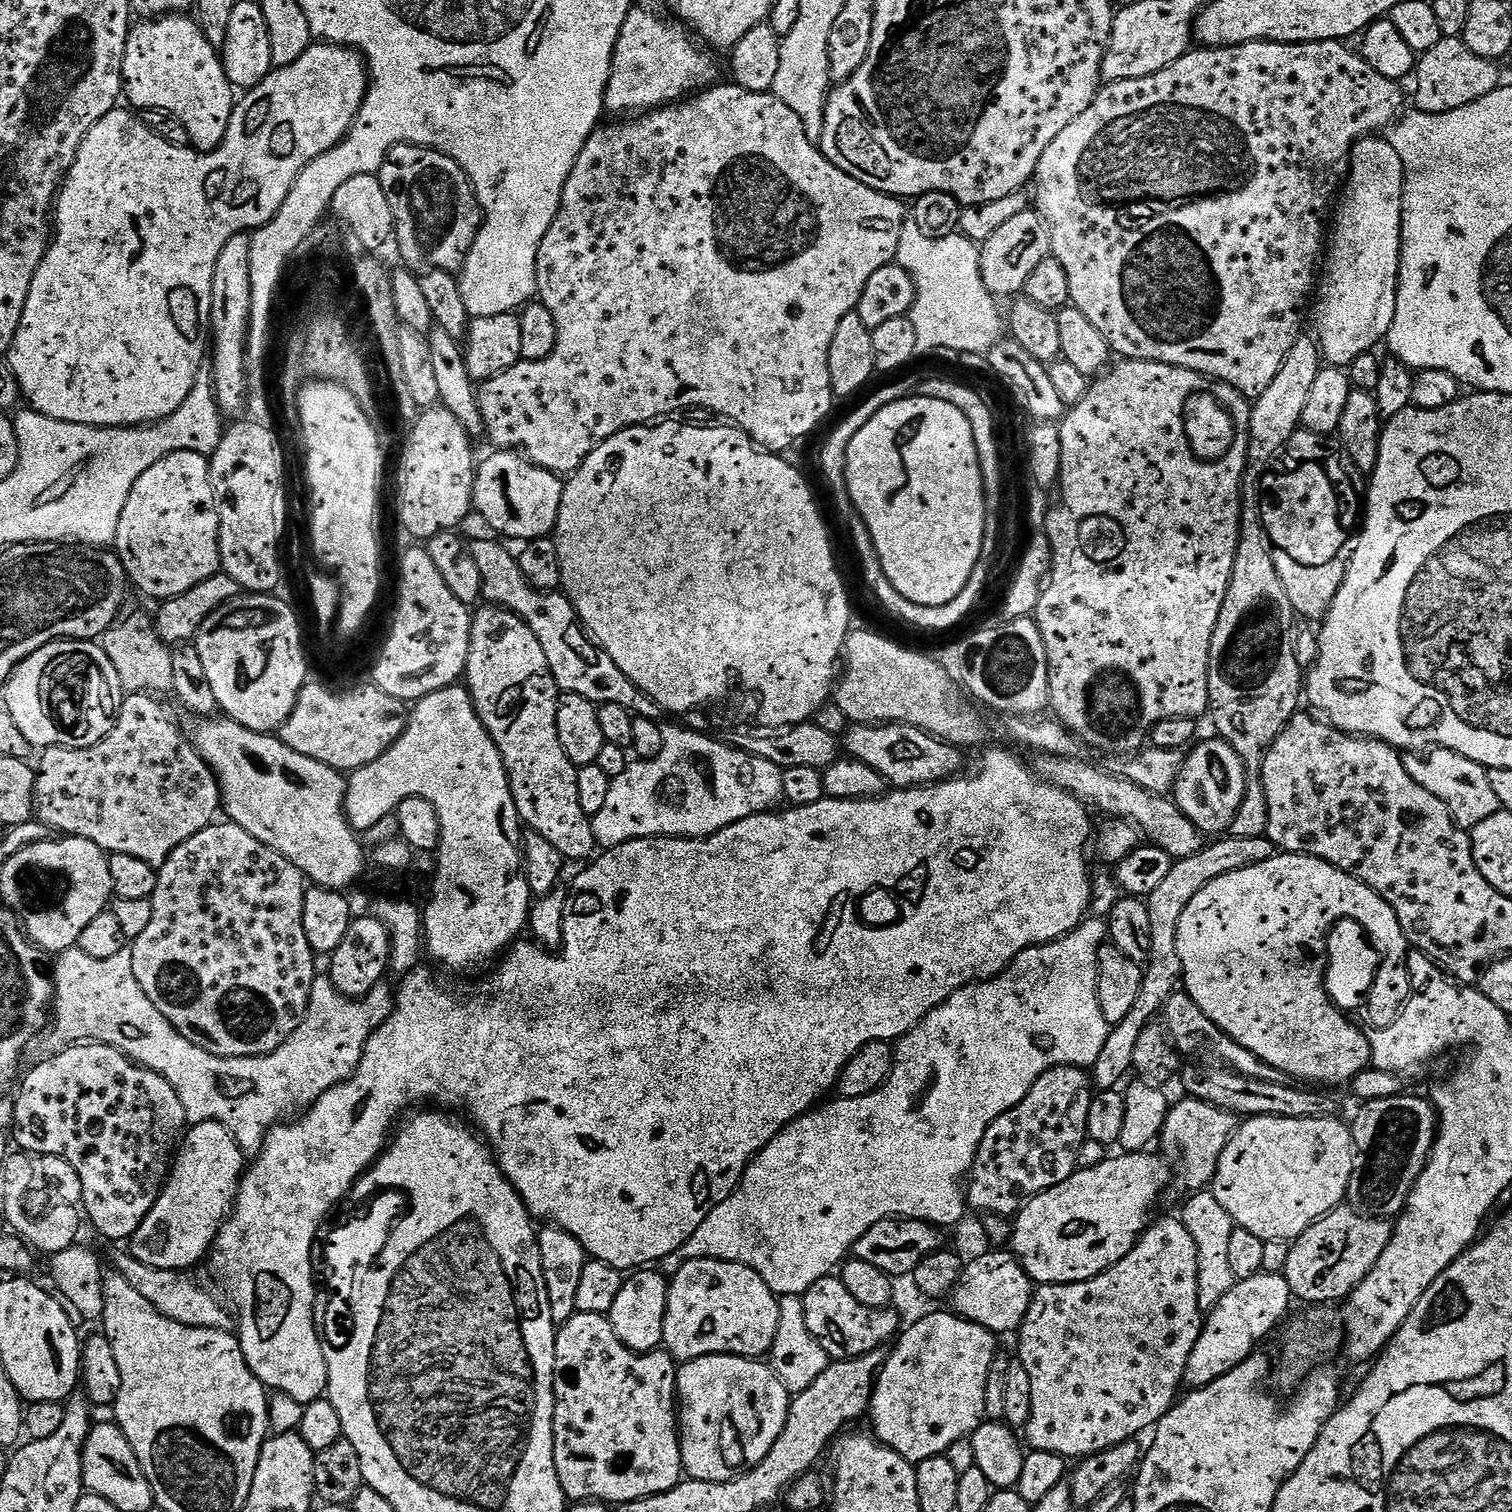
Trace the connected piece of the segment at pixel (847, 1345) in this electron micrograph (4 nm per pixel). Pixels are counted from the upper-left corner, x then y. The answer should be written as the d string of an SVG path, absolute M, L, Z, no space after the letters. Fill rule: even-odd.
M836 1274L814 1282L814 1286L810 1286L810 1290L804 1292L802 1299L806 1326L809 1327L809 1332L814 1339L821 1344L822 1350L826 1350L826 1354L832 1360L858 1358L876 1348L884 1348L902 1328L899 1314L892 1312L891 1307L862 1306L862 1302L854 1299L850 1290L846 1290L846 1286Z

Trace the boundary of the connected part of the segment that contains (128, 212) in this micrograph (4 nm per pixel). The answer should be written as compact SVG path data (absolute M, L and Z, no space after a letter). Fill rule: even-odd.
M313 42L306 54L290 62L290 66L273 68L262 83L247 89L237 99L230 126L226 130L226 138L220 143L220 147L212 152L197 152L191 146L170 146L170 142L158 138L158 134L154 134L154 130L150 130L135 111L123 112L123 107L120 106L103 116L82 138L82 146L78 146L74 166L70 166L68 175L58 189L54 201L54 235L48 245L48 253L44 255L34 274L34 282L30 282L30 294L26 298L26 310L22 310L18 334L14 338L12 349L6 353L10 370L14 370L14 378L18 378L21 397L26 404L28 400L27 407L55 420L95 428L147 426L174 414L174 410L178 410L182 402L186 402L190 390L194 390L197 380L202 376L200 367L203 364L205 367L206 364L206 337L210 332L212 318L210 294L218 254L222 254L226 242L230 242L234 234L251 233L270 222L274 214L278 214L282 202L286 202L286 194L290 194L304 167L314 162L314 158L329 152L347 136L352 125L356 123L356 115L362 106L364 95L368 92L369 79L367 63L357 49L331 42Z

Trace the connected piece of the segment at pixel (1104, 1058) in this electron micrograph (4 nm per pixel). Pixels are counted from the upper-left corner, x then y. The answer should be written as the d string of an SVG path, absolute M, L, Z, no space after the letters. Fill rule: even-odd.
M1228 834L1205 843L1198 854L1190 854L1190 858L1175 861L1170 875L1154 889L1154 894L1146 898L1150 910L1150 958L1143 965L1142 990L1138 990L1138 1002L1134 1002L1130 1014L1126 1014L1126 1018L1122 1018L1122 1022L1115 1024L1109 1031L1106 1046L1102 1046L1102 1054L1098 1054L1090 1066L1092 1082L1097 1089L1116 1088L1119 1080L1127 1072L1133 1071L1134 1046L1142 1030L1146 1030L1146 1026L1163 1013L1164 1003L1181 987L1184 971L1182 958L1178 958L1178 922L1186 906L1190 906L1190 902L1198 895L1198 890L1206 890L1206 886L1210 886L1216 876L1234 874L1234 870L1246 870L1250 866L1270 862L1270 858L1276 855L1276 843L1268 839L1267 835L1244 838L1239 834Z

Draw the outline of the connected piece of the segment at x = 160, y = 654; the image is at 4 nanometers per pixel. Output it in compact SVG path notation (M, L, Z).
M136 612L130 615L124 622L119 621L109 628L101 637L100 645L110 662L118 673L119 681L122 682L125 693L135 694L137 692L153 692L156 694L166 694L172 692L174 684L174 674L171 673L171 649L165 644L157 634L153 619L142 612Z

